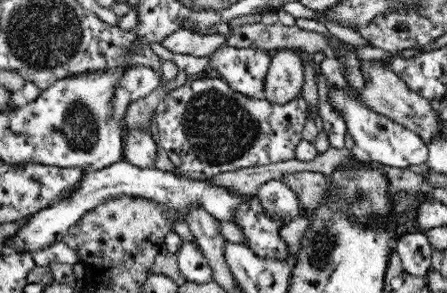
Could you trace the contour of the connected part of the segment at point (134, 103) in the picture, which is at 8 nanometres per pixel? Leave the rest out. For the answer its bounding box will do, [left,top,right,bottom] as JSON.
[122,69,187,130]

